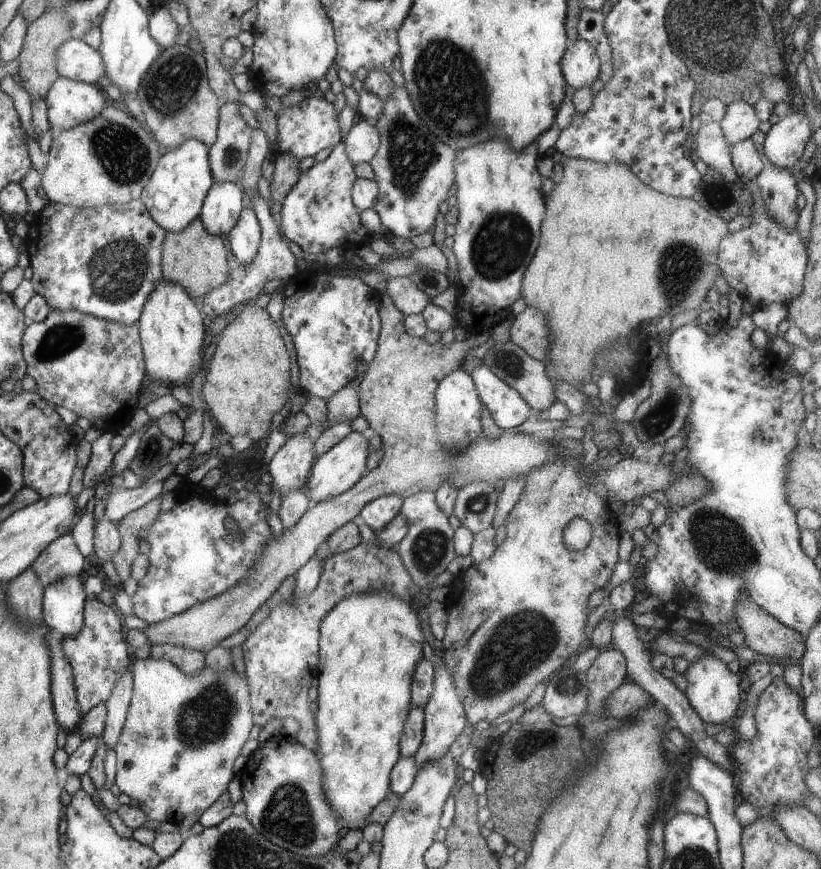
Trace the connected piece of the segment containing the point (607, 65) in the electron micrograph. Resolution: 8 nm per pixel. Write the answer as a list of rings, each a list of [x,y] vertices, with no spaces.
[[[581,7],[576,26],[578,38],[586,40],[595,50],[599,58],[598,78],[607,82],[611,78],[611,48],[604,31],[604,15],[598,10]]]

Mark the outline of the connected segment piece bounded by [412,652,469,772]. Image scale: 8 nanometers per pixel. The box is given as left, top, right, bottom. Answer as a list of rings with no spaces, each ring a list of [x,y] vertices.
[[[441,652],[439,656],[435,656],[436,660],[433,663],[433,690],[427,698],[427,704],[423,708],[424,712],[424,724],[422,728],[422,741],[419,748],[412,756],[415,761],[415,772],[427,762],[427,760],[435,760],[435,758],[441,758],[443,754],[447,754],[449,745],[461,734],[462,731],[467,729],[469,724],[464,708],[461,702],[455,694],[455,688],[453,688],[453,680],[451,680],[451,672],[449,668],[445,666],[443,657],[441,658]]]

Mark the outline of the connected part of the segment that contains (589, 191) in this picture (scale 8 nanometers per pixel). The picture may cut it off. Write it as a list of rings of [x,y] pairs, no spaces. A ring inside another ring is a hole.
[[[566,159],[562,163],[563,176],[561,180],[557,184],[554,184],[553,189],[544,197],[545,212],[540,224],[539,242],[533,258],[526,265],[519,294],[523,302],[525,302],[525,306],[537,308],[537,310],[541,310],[547,316],[547,326],[551,330],[551,344],[547,348],[549,362],[545,364],[545,368],[549,380],[552,383],[561,380],[561,382],[566,382],[576,387],[578,384],[581,385],[589,382],[589,380],[595,381],[596,377],[594,379],[592,378],[592,369],[593,358],[597,356],[597,352],[609,350],[621,336],[623,338],[631,338],[637,332],[637,328],[639,328],[639,331],[642,329],[645,330],[646,326],[649,325],[647,322],[653,320],[653,316],[658,320],[664,314],[674,316],[684,310],[695,310],[705,300],[708,291],[714,286],[713,284],[717,274],[718,266],[716,260],[718,244],[721,242],[723,236],[728,233],[728,230],[725,221],[716,216],[711,216],[709,212],[695,202],[695,199],[674,197],[657,192],[645,186],[640,180],[637,180],[637,176],[625,164],[621,164],[621,162],[615,162],[613,159],[610,159],[606,163],[587,159]]]

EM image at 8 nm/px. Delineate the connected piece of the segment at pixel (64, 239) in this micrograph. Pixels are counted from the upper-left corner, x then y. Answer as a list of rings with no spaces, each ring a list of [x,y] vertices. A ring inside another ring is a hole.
[[[139,199],[130,200],[125,204],[103,204],[103,206],[85,208],[75,208],[69,205],[46,202],[40,211],[32,214],[20,224],[20,230],[23,235],[29,266],[32,270],[30,282],[33,292],[42,296],[50,309],[85,312],[85,314],[91,314],[91,316],[107,320],[107,322],[117,322],[117,324],[123,324],[123,326],[131,326],[139,318],[149,292],[162,279],[160,252],[165,231],[153,222],[151,215],[146,211],[145,206],[143,206],[143,203]]]

